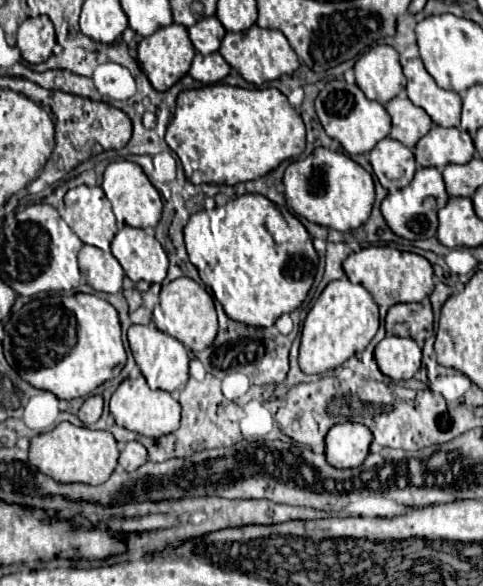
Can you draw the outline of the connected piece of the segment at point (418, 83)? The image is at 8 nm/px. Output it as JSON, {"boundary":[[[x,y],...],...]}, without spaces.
{"boundary":[[[411,59],[403,73],[407,77],[409,99],[427,111],[433,123],[441,127],[457,127],[461,115],[461,97],[455,91],[441,89],[427,73],[421,59]]]}

